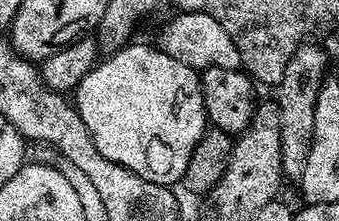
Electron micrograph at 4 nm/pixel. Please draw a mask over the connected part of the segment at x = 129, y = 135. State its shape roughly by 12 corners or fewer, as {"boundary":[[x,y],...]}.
{"boundary":[[130,43],[78,83],[99,155],[170,187],[207,128],[198,70]]}

